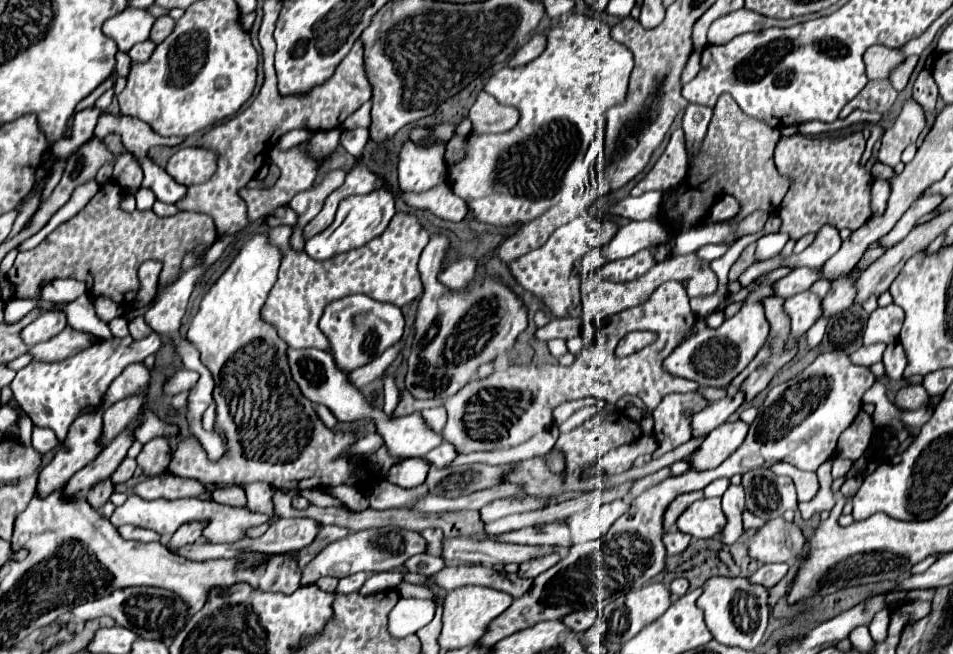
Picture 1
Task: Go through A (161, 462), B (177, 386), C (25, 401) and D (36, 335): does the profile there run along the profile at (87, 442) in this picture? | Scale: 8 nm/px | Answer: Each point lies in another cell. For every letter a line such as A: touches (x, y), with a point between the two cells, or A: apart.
A: apart
B: apart
C: touches (74, 420)
D: apart

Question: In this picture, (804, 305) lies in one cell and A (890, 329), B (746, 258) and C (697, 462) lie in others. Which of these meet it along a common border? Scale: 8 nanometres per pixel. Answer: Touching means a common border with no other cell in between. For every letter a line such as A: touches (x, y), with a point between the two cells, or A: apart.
A: apart
B: apart
C: apart

